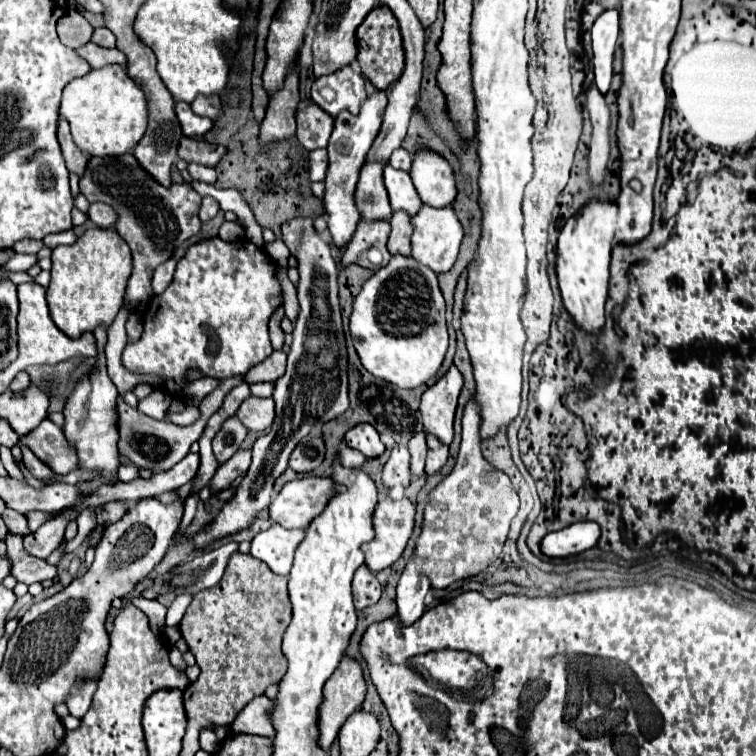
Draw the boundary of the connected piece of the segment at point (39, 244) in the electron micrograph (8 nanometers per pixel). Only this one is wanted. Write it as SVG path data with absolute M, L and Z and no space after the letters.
M24 239L16 243L12 249L16 251L16 253L36 254L41 250L43 246L44 244L41 240Z

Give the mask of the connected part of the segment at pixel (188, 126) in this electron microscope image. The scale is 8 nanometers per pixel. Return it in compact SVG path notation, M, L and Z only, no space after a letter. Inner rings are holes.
M184 101L176 103L176 115L180 119L180 125L182 125L182 131L184 131L186 137L192 137L192 135L202 137L214 127L212 119L206 119L206 117L200 117L200 115L192 113L190 105L184 103Z

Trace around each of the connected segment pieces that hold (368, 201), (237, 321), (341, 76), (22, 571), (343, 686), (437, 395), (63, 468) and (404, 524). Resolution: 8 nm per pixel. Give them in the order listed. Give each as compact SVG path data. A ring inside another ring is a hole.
M368 163L360 171L354 201L362 221L382 221L392 217L392 207L382 181L384 165L386 163Z
M220 237L198 241L190 245L184 257L178 261L168 289L148 301L148 309L144 313L144 333L136 343L126 345L122 365L136 375L156 375L160 385L154 385L154 389L162 389L174 399L188 399L184 389L188 387L190 369L198 369L208 377L226 379L246 373L272 353L268 319L280 301L282 297L276 279L276 265L252 241L242 239L228 243Z
M350 65L330 73L330 75L324 75L324 77L318 77L312 85L312 99L314 103L318 103L326 113L330 113L332 117L336 117L342 109L350 109L352 113L358 113L360 109L360 103L362 99L366 97L366 79L356 73ZM322 87L330 87L334 89L336 97L332 101L326 101L322 97Z
M6 535L6 545L8 545L8 559L12 563L10 575L24 585L32 585L36 581L46 581L46 579L54 579L58 569L56 565L50 565L46 559L38 559L38 557L30 557L30 553L26 553L24 545L22 545L22 535Z
M344 657L344 661L338 665L338 669L330 675L330 679L324 685L322 703L320 703L320 709L318 709L318 745L320 745L322 751L326 751L326 753L330 751L330 745L338 737L340 727L346 723L346 719L354 711L358 711L362 707L364 695L366 695L366 683L364 683L364 677L362 677L362 667L356 661Z
M456 365L448 369L448 373L436 381L436 385L428 387L422 395L420 413L424 419L424 429L436 435L442 443L450 445L452 441L452 421L458 403L458 395L462 391L464 377Z
M44 419L32 433L20 437L20 443L26 445L40 461L50 465L58 475L66 475L76 469L74 449L64 441L64 433L50 419Z
M382 497L374 513L374 541L362 545L366 555L366 565L372 571L382 571L390 567L404 551L408 539L414 533L416 505L406 499Z

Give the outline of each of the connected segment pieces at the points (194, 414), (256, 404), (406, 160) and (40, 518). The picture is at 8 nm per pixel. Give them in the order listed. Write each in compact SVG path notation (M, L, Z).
M186 407L182 413L176 413L174 417L168 417L176 425L192 425L200 419L200 409L198 407Z
M248 397L236 412L239 420L246 423L252 431L264 431L274 421L274 399L262 397Z
M396 149L390 157L390 165L394 165L396 169L404 169L404 171L410 171L410 165L412 165L412 155L406 151L406 149Z
M30 511L26 513L28 517L28 525L30 525L30 531L36 531L42 523L46 523L54 513L44 513L44 511Z

